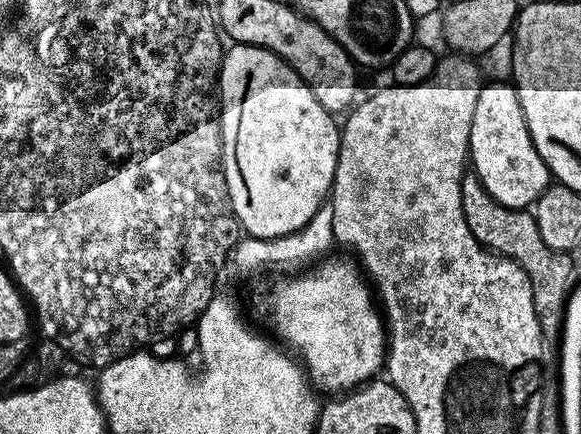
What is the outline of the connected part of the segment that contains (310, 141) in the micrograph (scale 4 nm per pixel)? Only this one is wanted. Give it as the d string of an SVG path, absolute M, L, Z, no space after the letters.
M236 44L232 49L227 49L220 65L220 78L218 81L218 100L221 104L221 136L224 142L224 177L230 194L232 209L236 215L241 229L253 240L273 240L282 238L286 234L294 234L302 230L314 218L314 214L329 199L332 183L334 182L334 170L338 166L338 150L340 149L340 128L334 121L333 113L328 112L314 98L314 94L305 86L300 75L291 66L285 64L280 57L275 56L266 48L255 48L253 44Z

